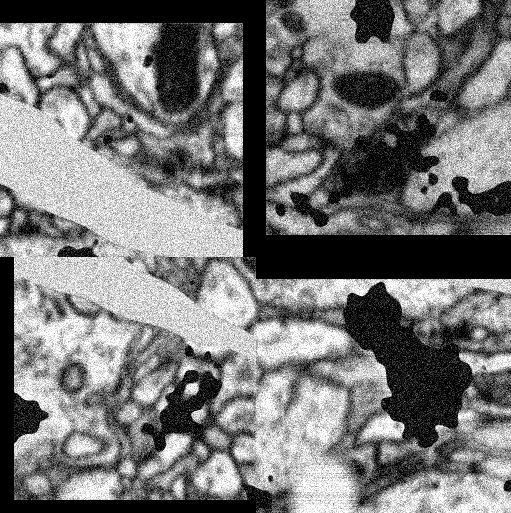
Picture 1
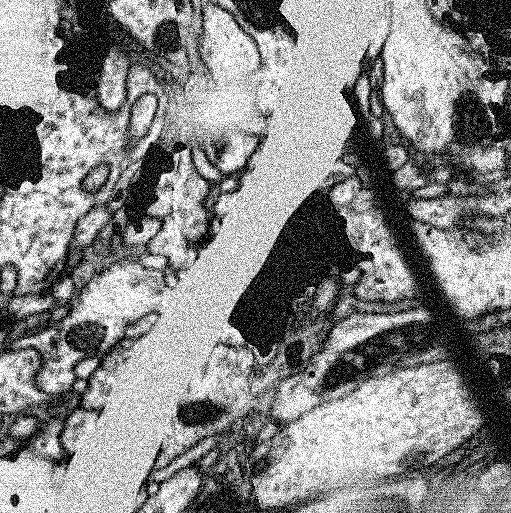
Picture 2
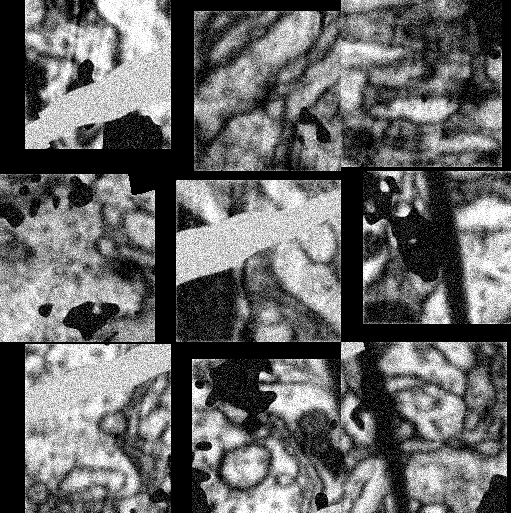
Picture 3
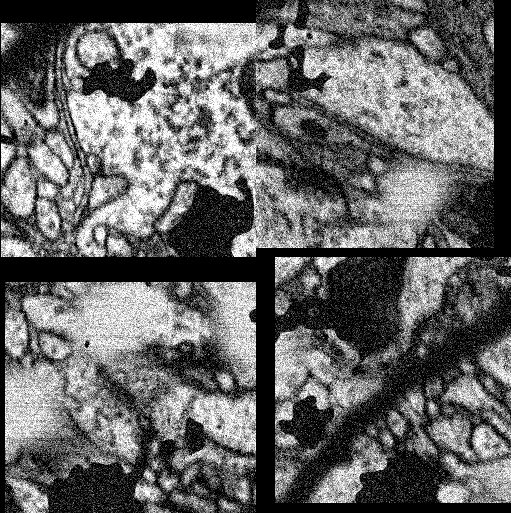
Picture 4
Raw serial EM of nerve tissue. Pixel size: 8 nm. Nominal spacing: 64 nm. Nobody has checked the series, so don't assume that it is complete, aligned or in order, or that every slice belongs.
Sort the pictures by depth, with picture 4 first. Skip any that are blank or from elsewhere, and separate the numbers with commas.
4, 3, 1, 2

